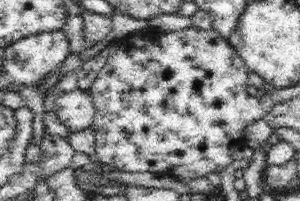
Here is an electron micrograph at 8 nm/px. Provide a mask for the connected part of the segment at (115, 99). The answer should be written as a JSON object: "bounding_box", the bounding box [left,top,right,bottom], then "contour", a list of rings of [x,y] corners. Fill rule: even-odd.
{"bounding_box":[89,26,270,181],"contour":[[[191,26],[175,32],[164,32],[162,35],[156,35],[156,37],[135,33],[118,40],[110,53],[106,65],[99,71],[89,88],[95,105],[91,128],[92,132],[94,132],[95,150],[100,161],[104,164],[114,166],[116,170],[120,171],[134,173],[151,171],[160,175],[166,173],[166,175],[172,175],[178,181],[200,179],[200,177],[207,177],[209,173],[224,171],[236,159],[236,155],[234,154],[237,154],[238,149],[246,144],[244,127],[250,121],[262,119],[270,111],[268,107],[262,107],[262,103],[256,103],[256,97],[248,95],[247,87],[249,85],[246,82],[246,69],[247,65],[240,55],[238,55],[238,52],[229,44],[229,40],[220,37],[212,28],[202,31]]]}

